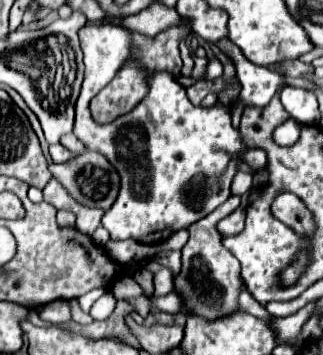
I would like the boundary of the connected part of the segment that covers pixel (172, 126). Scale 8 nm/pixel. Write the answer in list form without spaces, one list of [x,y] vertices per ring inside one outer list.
[[[86,24],[80,29],[80,43],[84,51],[84,65],[86,77],[82,83],[80,97],[76,101],[76,121],[74,121],[74,135],[82,141],[88,151],[102,153],[112,167],[120,175],[120,193],[116,203],[104,213],[102,225],[110,231],[110,239],[124,241],[134,239],[138,243],[162,243],[170,239],[176,231],[188,229],[192,223],[200,221],[208,213],[212,213],[218,205],[222,205],[230,197],[230,183],[236,175],[238,155],[246,149],[240,145],[240,133],[232,127],[230,109],[228,107],[212,107],[206,111],[204,107],[194,107],[188,101],[186,88],[182,87],[172,75],[156,73],[152,77],[150,93],[134,107],[128,115],[116,119],[108,125],[98,125],[90,115],[90,99],[112,81],[112,73],[116,73],[124,61],[130,57],[130,39],[128,32],[114,25]]]

